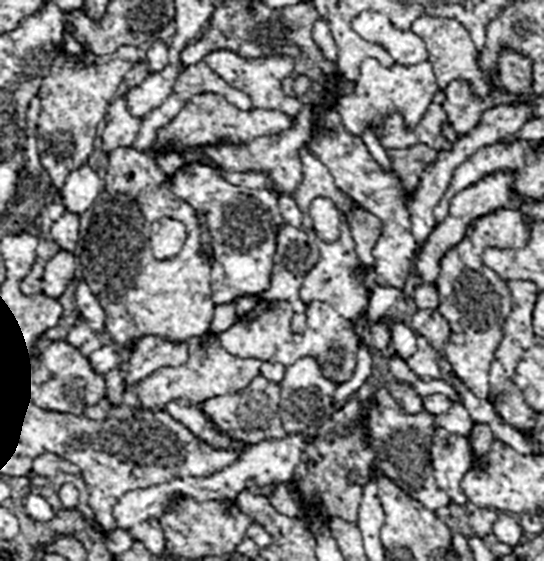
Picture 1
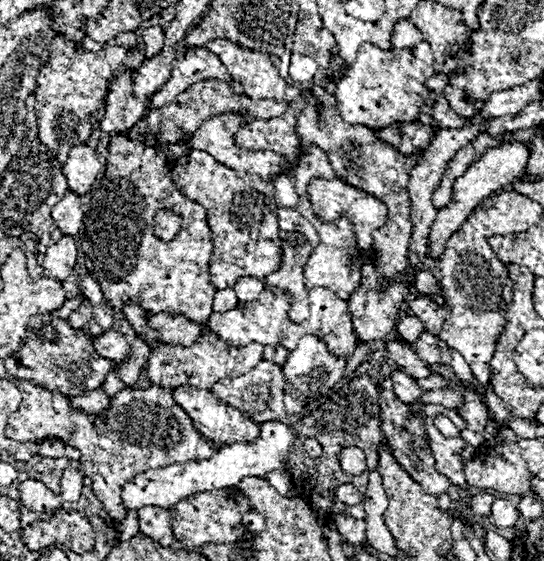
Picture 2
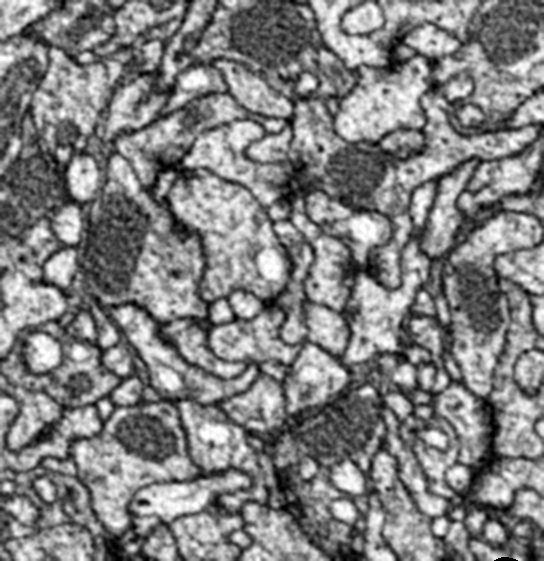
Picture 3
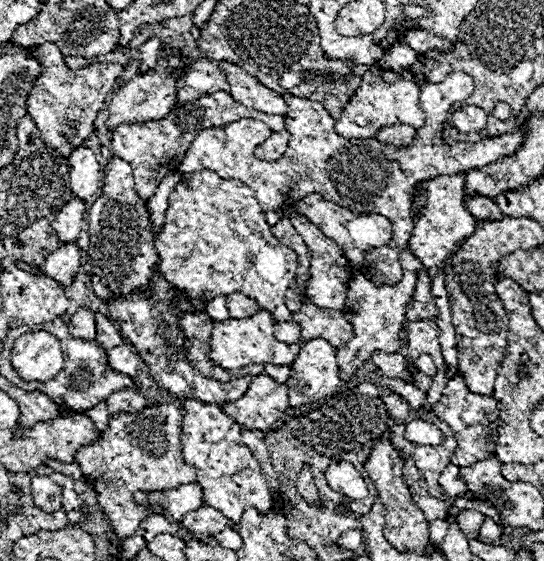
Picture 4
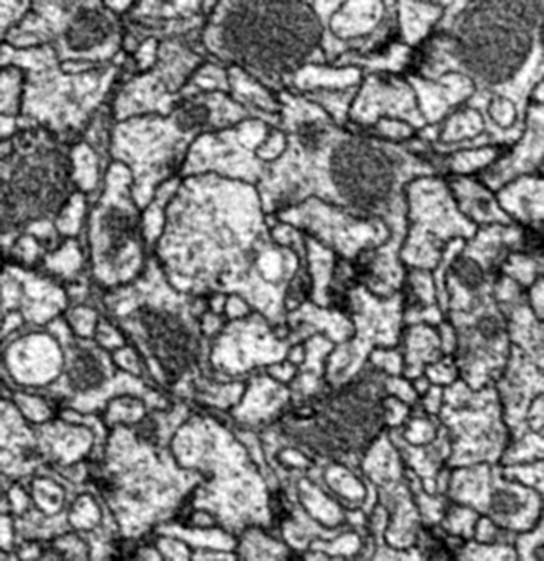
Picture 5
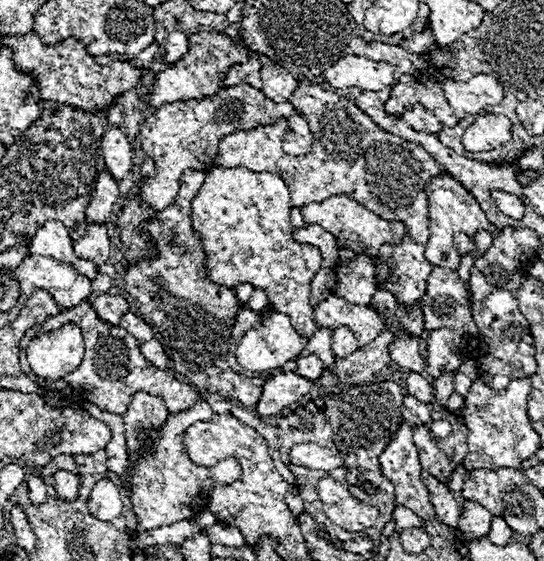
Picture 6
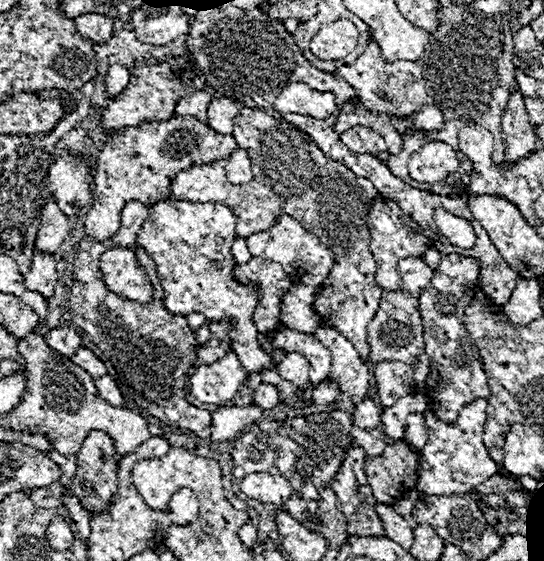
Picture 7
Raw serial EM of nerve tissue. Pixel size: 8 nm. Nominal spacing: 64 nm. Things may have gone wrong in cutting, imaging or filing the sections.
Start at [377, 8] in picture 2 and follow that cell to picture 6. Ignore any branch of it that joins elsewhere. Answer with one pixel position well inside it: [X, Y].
[393, 14]

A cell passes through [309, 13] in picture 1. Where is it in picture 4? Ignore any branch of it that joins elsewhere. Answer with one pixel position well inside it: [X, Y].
[267, 33]

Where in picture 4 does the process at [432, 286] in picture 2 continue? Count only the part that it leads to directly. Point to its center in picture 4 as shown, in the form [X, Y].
[423, 307]

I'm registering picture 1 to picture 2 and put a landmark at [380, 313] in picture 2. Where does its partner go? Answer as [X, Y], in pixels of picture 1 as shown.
[378, 330]

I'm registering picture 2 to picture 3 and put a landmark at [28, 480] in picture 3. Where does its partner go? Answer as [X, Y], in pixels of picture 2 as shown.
[31, 466]

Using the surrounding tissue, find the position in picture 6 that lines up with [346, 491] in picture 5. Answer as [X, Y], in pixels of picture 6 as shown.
[365, 488]

